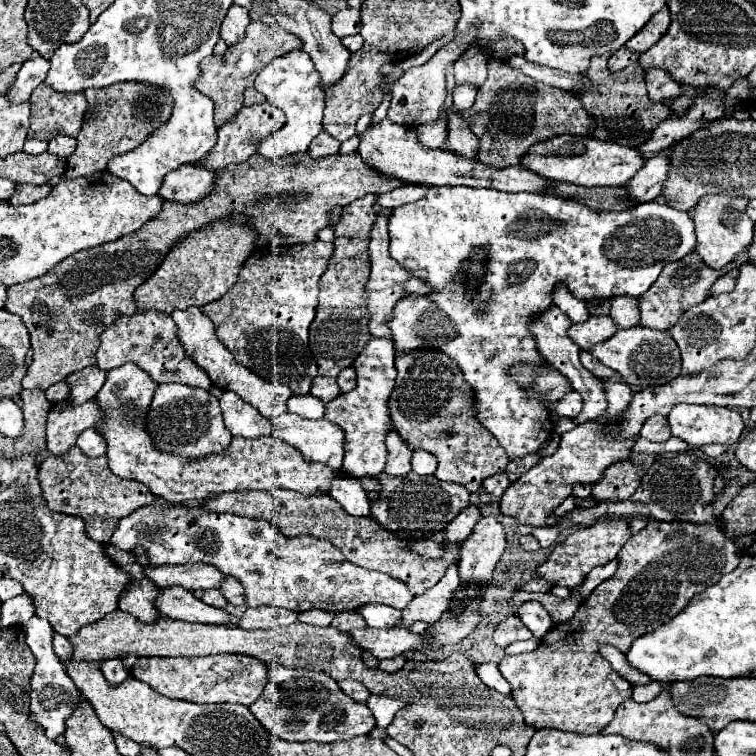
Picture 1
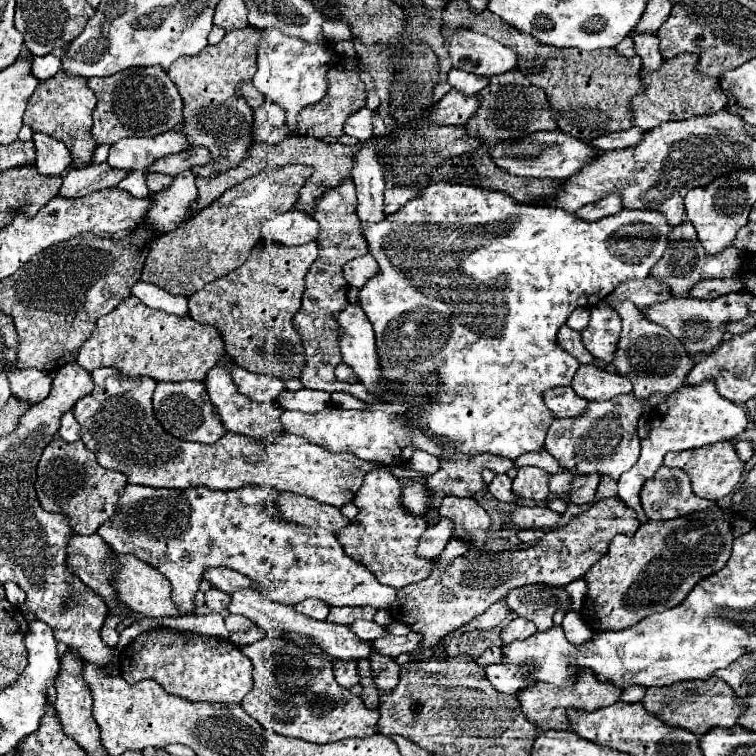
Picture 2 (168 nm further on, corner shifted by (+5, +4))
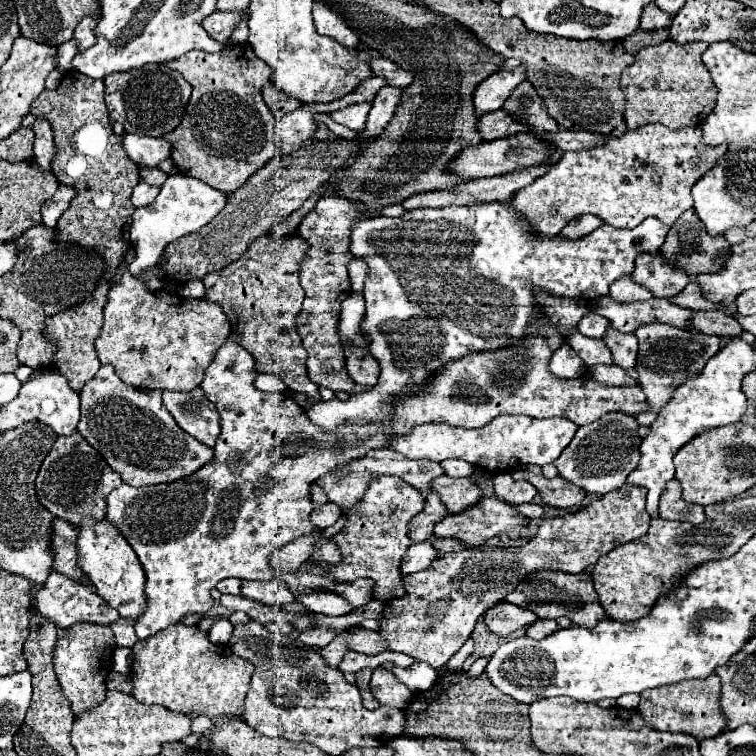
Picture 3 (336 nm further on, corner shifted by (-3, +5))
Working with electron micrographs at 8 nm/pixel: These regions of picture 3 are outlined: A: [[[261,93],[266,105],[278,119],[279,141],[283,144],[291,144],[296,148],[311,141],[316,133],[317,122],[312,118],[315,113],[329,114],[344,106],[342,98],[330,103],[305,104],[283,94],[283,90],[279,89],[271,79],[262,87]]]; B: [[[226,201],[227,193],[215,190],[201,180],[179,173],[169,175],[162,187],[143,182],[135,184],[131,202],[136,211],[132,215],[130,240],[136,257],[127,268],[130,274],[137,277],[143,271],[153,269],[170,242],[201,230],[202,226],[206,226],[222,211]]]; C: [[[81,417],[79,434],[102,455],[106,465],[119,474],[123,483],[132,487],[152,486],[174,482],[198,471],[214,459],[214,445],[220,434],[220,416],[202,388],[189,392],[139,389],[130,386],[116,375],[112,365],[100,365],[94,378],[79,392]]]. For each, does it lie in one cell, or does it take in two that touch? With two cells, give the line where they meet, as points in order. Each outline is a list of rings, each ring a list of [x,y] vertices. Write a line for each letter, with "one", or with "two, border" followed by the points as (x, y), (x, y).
A: two, border (303, 105), (299, 105), (278, 119)
B: two, border (160, 187), (159, 192), (148, 205), (136, 208)
C: two, border (162, 391), (161, 400), (163, 406), (176, 423), (200, 442), (212, 448)

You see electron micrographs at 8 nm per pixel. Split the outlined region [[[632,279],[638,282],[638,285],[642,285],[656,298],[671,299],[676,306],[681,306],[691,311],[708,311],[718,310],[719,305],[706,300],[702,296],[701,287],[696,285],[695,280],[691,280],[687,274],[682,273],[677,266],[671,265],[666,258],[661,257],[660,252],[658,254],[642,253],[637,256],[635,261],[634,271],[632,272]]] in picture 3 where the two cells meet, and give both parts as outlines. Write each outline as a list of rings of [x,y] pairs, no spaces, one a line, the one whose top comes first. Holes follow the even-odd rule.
[[[660,252],[638,255],[631,276],[638,285],[648,288],[654,297],[671,300],[676,294],[681,294],[684,287],[692,281],[677,266],[661,257]]]
[[[692,280],[689,282],[682,290],[681,294],[676,294],[672,299],[676,306],[681,306],[687,310],[691,311],[708,311],[708,310],[718,310],[719,305],[706,300],[702,296],[701,287],[696,285],[696,281]]]

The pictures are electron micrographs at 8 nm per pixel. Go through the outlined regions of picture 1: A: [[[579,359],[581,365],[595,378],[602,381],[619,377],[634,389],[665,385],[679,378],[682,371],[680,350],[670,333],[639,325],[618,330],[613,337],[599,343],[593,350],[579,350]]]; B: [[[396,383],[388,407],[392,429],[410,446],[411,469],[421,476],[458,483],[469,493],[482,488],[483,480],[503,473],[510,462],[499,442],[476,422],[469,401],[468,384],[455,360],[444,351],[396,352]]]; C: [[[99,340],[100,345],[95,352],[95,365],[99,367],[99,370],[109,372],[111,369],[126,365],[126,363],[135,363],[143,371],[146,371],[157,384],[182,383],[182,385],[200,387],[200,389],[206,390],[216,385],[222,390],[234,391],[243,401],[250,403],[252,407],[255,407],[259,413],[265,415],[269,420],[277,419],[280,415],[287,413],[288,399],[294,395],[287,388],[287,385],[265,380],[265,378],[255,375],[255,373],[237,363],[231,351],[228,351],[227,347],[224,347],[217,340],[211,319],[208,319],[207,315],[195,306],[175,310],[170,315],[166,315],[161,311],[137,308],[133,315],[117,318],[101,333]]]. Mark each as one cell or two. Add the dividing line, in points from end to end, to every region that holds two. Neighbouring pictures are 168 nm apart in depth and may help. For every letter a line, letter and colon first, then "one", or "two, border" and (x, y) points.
A: two, border (589, 352), (612, 369), (617, 376)
B: two, border (410, 446), (422, 448), (435, 457), (437, 466), (434, 476)
C: two, border (170, 315), (175, 323), (176, 334), (182, 347), (214, 384)

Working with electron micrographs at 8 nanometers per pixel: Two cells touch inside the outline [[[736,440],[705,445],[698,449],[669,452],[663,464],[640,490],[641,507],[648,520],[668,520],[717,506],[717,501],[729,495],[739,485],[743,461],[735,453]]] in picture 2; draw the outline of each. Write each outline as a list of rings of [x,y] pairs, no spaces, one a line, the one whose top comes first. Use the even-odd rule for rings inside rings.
[[[736,440],[722,441],[698,449],[669,452],[664,456],[663,464],[668,467],[683,469],[689,475],[692,491],[698,498],[717,502],[729,495],[741,481],[743,461],[735,453],[735,442]]]
[[[661,467],[651,476],[640,490],[641,507],[648,520],[668,520],[717,506],[698,498],[692,491],[691,479],[683,469]]]

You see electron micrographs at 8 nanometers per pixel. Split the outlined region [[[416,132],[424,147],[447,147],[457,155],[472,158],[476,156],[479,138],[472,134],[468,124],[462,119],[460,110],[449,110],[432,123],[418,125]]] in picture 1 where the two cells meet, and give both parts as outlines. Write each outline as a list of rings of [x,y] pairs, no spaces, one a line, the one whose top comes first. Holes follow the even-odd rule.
[[[449,110],[445,113],[445,118],[448,122],[447,149],[467,158],[475,157],[479,138],[472,134],[468,124],[462,119],[460,110]]]
[[[445,115],[440,116],[437,120],[432,120],[432,123],[418,125],[416,132],[424,147],[435,149],[447,147],[448,122]]]

